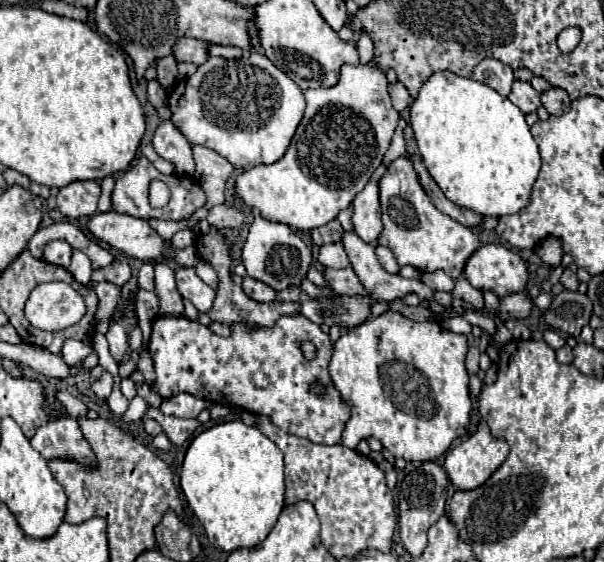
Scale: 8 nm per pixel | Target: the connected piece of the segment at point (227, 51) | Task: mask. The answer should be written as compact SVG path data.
M212 46L210 54L212 56L224 56L224 58L240 58L242 50L234 48L234 46Z

